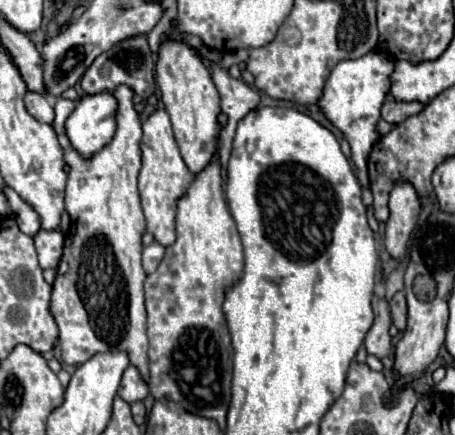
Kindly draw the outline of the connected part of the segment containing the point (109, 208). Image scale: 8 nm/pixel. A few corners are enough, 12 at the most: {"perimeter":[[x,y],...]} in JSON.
{"perimeter":[[118,98],[94,156],[64,152],[52,288],[62,360],[128,352],[148,382],[142,124]]}

